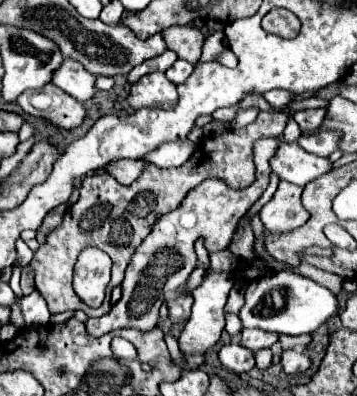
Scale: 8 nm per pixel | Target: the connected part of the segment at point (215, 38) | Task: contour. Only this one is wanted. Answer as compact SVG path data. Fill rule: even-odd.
M214 32L212 36L206 38L206 42L202 46L202 58L200 58L200 62L214 60L214 54L220 54L224 50L226 50L226 36L222 32Z

